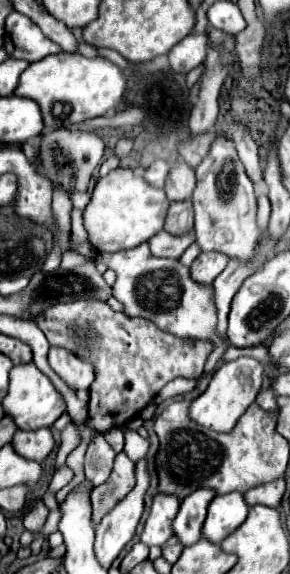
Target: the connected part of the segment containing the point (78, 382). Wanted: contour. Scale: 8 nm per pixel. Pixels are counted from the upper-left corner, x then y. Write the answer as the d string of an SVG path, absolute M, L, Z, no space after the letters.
M52 346L48 352L48 362L52 366L52 370L72 388L80 390L80 388L90 388L94 382L94 366L90 362L82 362L76 354L72 354L70 350Z

